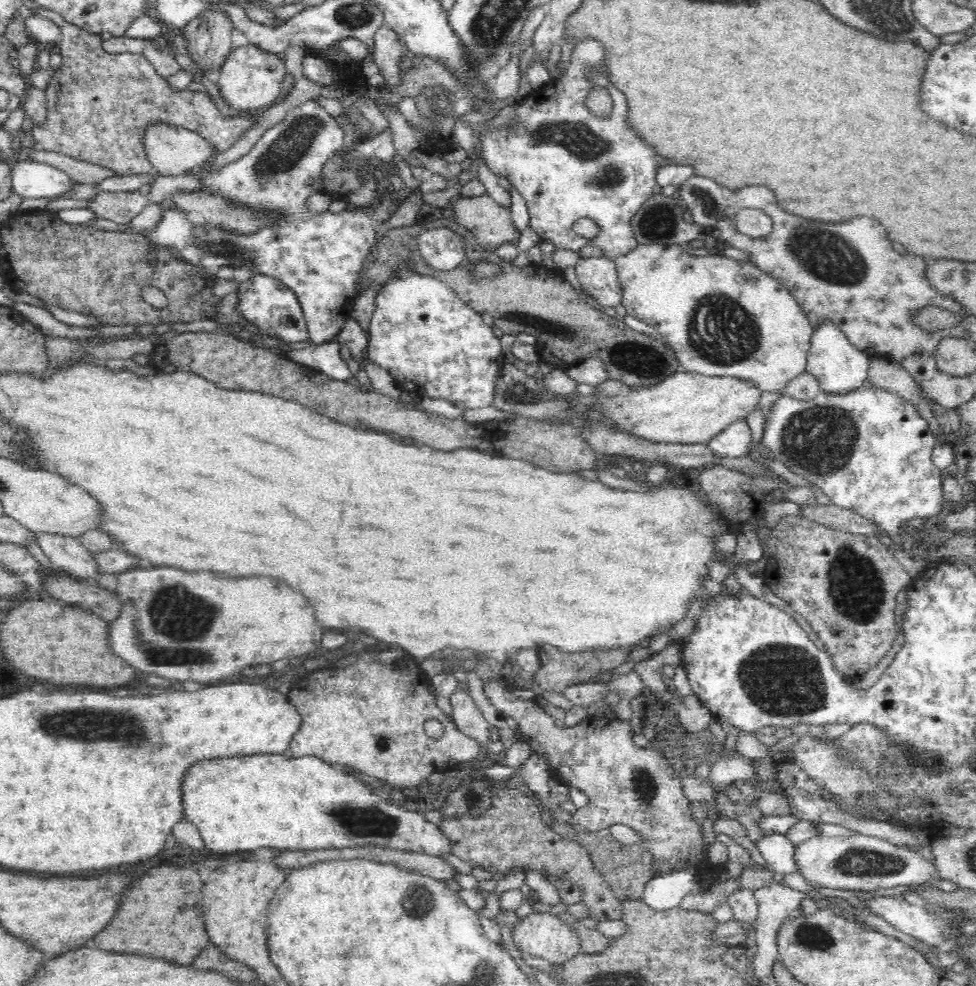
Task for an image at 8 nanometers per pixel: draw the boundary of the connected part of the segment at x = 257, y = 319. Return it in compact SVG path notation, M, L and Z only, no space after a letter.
M254 275L249 280L239 283L238 297L243 318L261 328L265 334L276 336L286 343L309 340L302 305L294 291L282 284L282 281L266 275Z

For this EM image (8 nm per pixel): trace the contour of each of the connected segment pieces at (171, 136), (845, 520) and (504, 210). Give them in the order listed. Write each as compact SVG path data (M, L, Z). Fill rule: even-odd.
M165 122L148 124L142 136L142 145L154 171L162 176L188 174L212 161L215 155L210 143L198 133Z
M804 504L800 506L801 510L797 516L806 517L808 520L847 534L858 533L874 537L874 534L881 529L881 526L874 521L837 505L819 506L816 504L811 506Z
M488 193L458 196L447 207L453 211L451 218L470 230L482 249L494 253L506 242L518 244L521 233L514 227L510 206L498 204Z

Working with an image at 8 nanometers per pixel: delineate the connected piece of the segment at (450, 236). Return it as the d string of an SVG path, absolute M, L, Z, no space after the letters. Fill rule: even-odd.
M448 227L424 229L418 236L422 258L439 271L451 271L466 265L467 245L462 235Z

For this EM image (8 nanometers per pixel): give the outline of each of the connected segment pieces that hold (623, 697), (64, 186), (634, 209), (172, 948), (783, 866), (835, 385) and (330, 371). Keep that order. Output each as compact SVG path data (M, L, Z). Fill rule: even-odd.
M632 670L623 675L613 676L610 682L606 683L606 689L608 689L608 693L616 693L616 696L620 698L616 711L619 713L620 720L628 720L628 722L632 714L630 700L647 693L642 684L641 675Z
M18 160L11 171L13 192L26 198L54 198L72 188L71 178L52 166Z
M594 40L584 41L575 48L572 56L562 77L508 104L514 110L515 117L500 128L489 127L476 133L477 137L482 136L479 139L482 145L480 161L498 178L503 176L511 182L513 188L525 198L530 216L529 227L538 234L540 241L550 241L557 249L565 248L578 254L581 248L591 243L602 250L601 257L614 261L639 245L632 228L632 218L654 195L659 165L654 149L644 143L626 123L626 96L596 71L589 75L586 73L586 66L598 68L604 60L602 46ZM597 87L606 89L612 99L612 112L608 116L594 115L586 106L586 98ZM579 218L592 218L600 226L600 232L592 242L574 232L574 222Z
M174 866L151 868L146 876L132 882L132 886L122 894L122 904L118 912L93 938L96 947L108 952L126 954L146 954L174 964L188 966L210 943L204 922L202 922L202 888L195 868L182 870Z
M772 833L760 837L754 845L774 872L784 875L799 872L794 861L795 845L790 842L787 835Z
M824 318L813 328L807 356L808 373L820 382L821 390L830 395L842 395L854 391L867 380L870 362L873 359L860 348L856 348L847 336L830 319Z
M337 339L333 341L313 345L310 348L291 350L287 355L296 363L309 369L326 374L329 378L338 381L352 381L348 365L340 355L341 344Z

